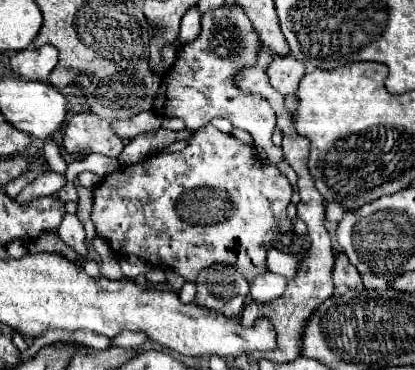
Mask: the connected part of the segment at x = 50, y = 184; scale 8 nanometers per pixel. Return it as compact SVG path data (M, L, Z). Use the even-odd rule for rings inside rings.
M48 171L44 175L40 175L36 181L32 181L30 185L26 185L22 189L22 193L18 195L18 201L32 201L38 195L52 195L58 189L62 189L66 185L66 177L54 171Z

